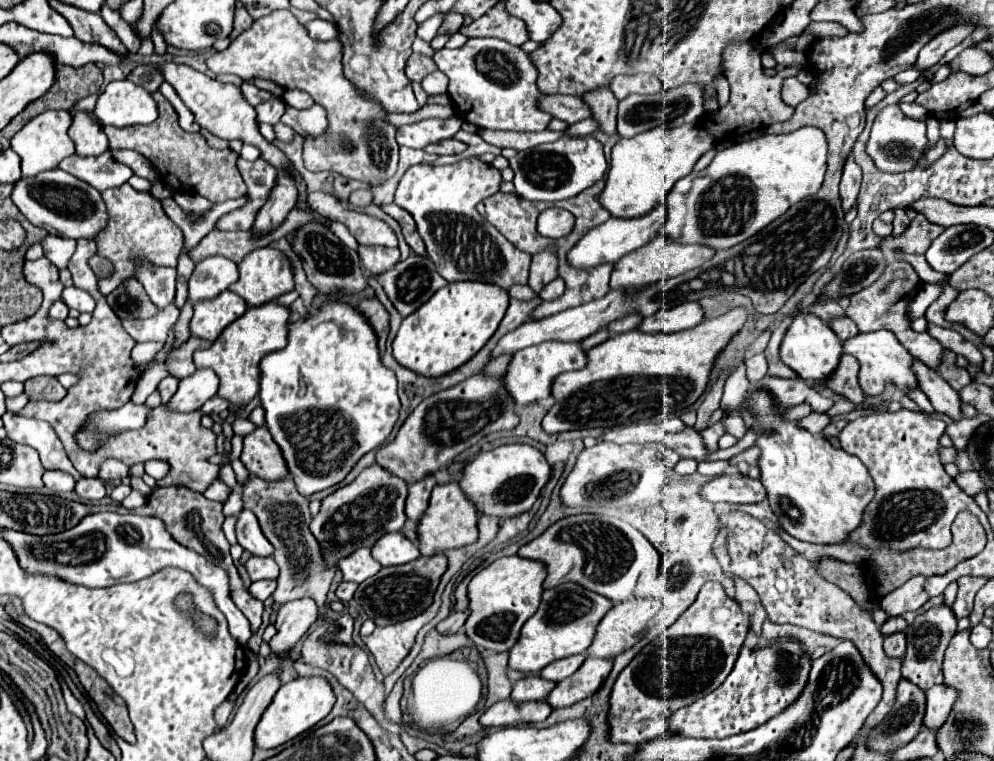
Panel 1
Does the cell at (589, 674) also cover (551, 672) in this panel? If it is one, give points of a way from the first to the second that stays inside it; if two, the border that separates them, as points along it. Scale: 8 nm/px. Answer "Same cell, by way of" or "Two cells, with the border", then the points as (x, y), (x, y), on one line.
Two cells, with the border (556, 683), (566, 680), (566, 677), (573, 676), (573, 674), (577, 672), (579, 668), (581, 668), (582, 663), (585, 661), (585, 658), (587, 656)

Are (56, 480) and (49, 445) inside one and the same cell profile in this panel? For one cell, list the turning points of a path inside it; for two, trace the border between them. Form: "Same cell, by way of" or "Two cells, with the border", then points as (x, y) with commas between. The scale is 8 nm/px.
Two cells, with the border (46, 470), (67, 471), (68, 473), (70, 473), (70, 475), (74, 476), (74, 479), (77, 480)

